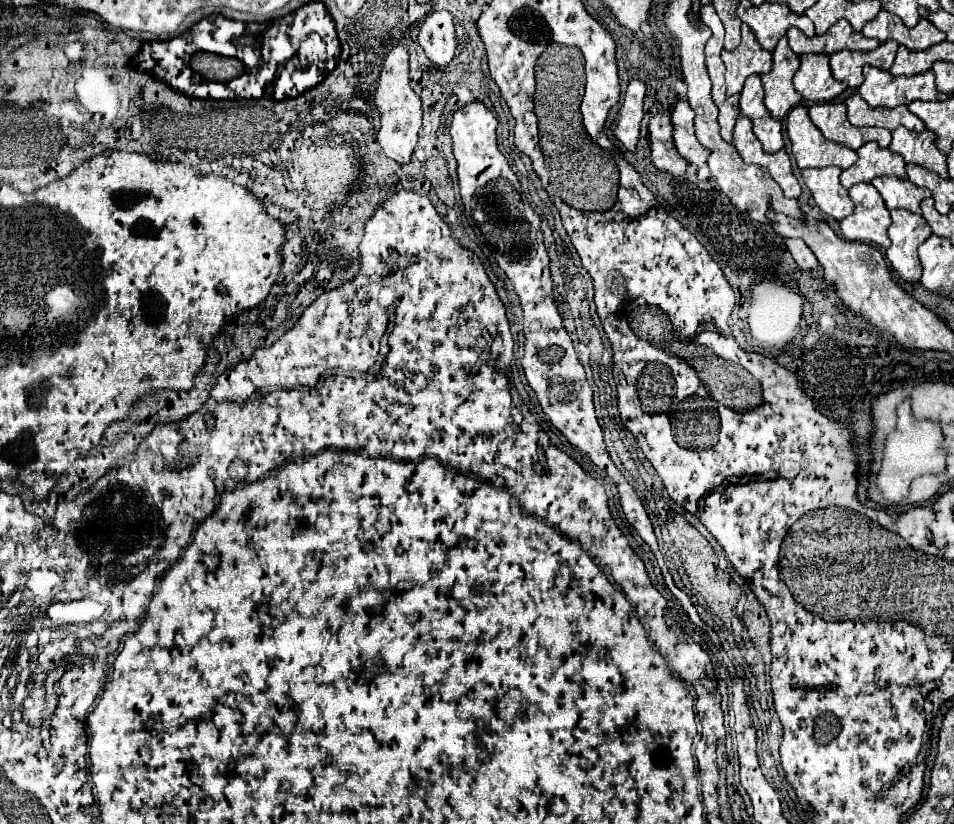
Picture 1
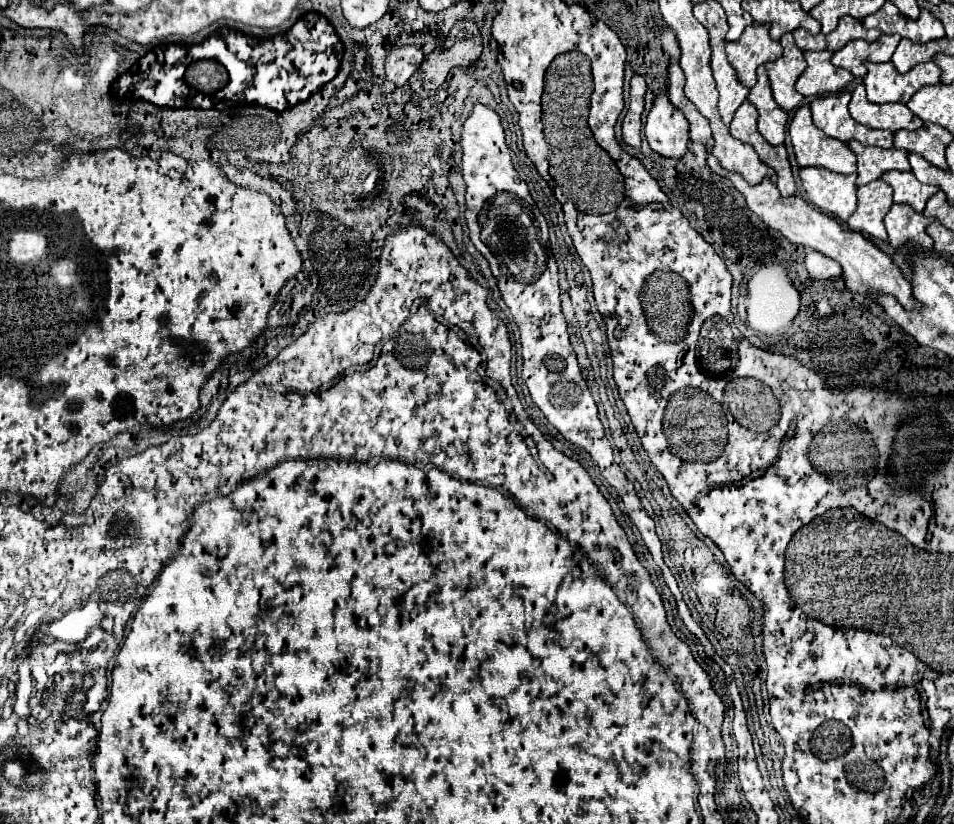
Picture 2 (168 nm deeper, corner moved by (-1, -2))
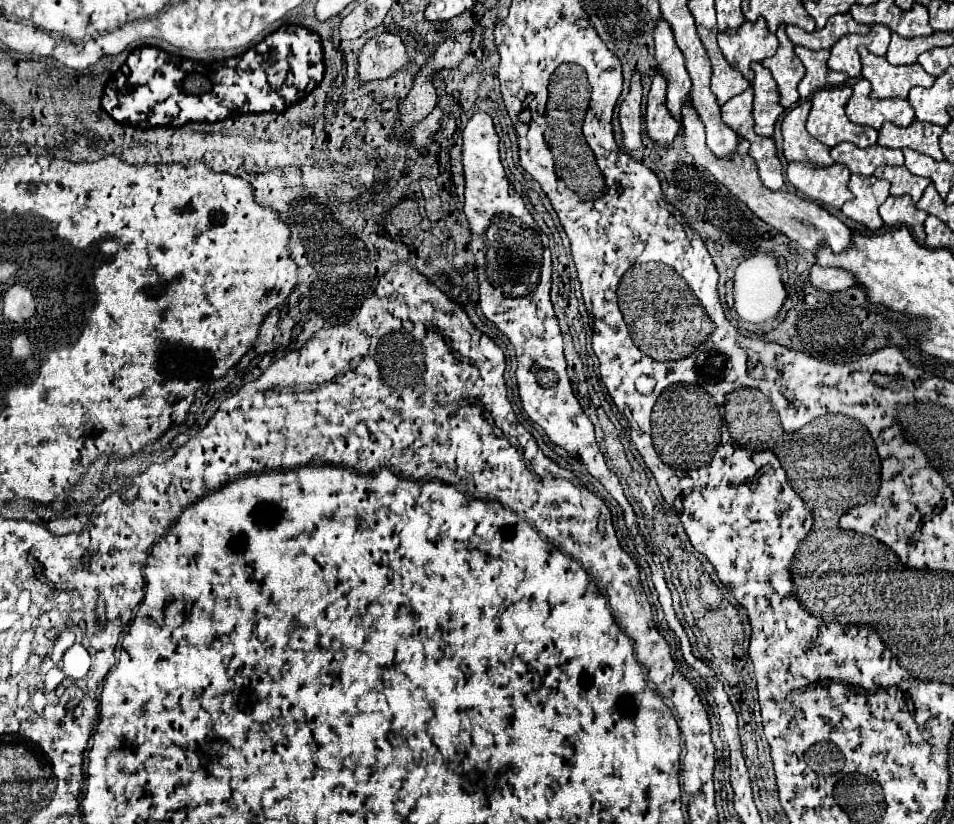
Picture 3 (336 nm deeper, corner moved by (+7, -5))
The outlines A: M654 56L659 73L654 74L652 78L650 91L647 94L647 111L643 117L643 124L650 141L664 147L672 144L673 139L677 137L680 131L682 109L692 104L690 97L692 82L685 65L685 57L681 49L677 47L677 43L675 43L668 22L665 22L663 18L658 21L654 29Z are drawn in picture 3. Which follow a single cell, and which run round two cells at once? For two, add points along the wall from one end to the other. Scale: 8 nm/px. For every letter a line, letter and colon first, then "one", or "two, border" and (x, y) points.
A: two, border (659, 72), (666, 82), (665, 105), (679, 121)

